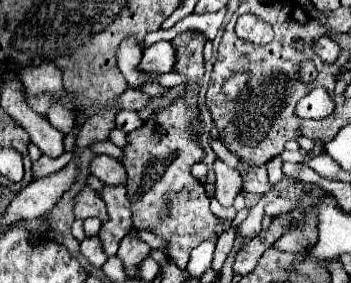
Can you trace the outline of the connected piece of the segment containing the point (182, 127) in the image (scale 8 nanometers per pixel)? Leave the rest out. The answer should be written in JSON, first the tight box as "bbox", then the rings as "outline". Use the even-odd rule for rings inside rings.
{"bbox":[122,30,232,266],"outline":[[[186,30],[172,40],[172,46],[176,50],[176,62],[174,62],[172,72],[186,76],[184,96],[176,98],[170,106],[160,108],[160,112],[154,112],[150,116],[150,120],[146,120],[140,128],[128,132],[128,142],[122,148],[122,166],[126,168],[126,176],[128,176],[128,182],[126,182],[128,194],[126,196],[132,206],[134,228],[148,230],[148,232],[156,234],[160,240],[164,240],[166,242],[164,252],[174,260],[176,266],[186,266],[192,248],[196,248],[198,244],[202,244],[206,240],[218,238],[232,224],[232,220],[222,220],[216,214],[212,214],[210,198],[208,198],[204,184],[190,172],[190,168],[206,156],[206,150],[200,144],[202,114],[200,114],[200,106],[198,106],[198,82],[204,76],[204,54],[202,54],[204,44],[206,44],[206,36],[198,30]]]}

